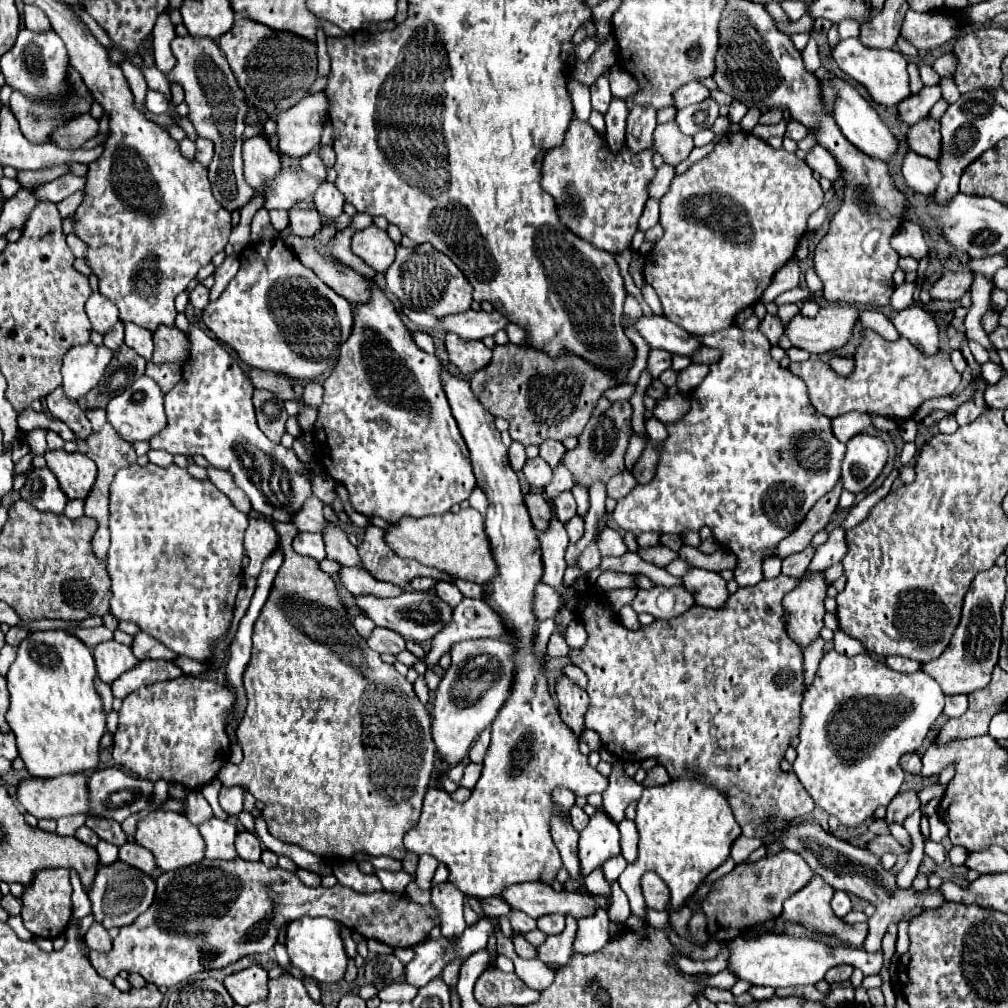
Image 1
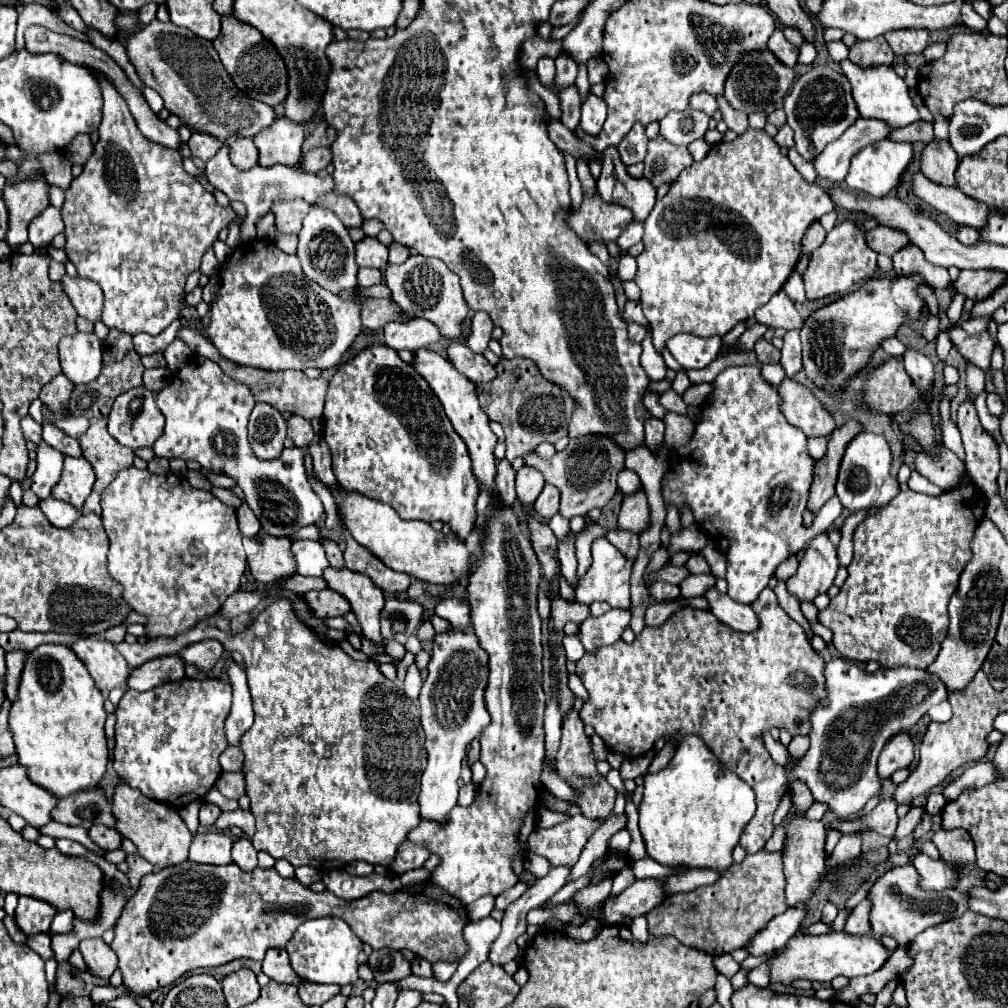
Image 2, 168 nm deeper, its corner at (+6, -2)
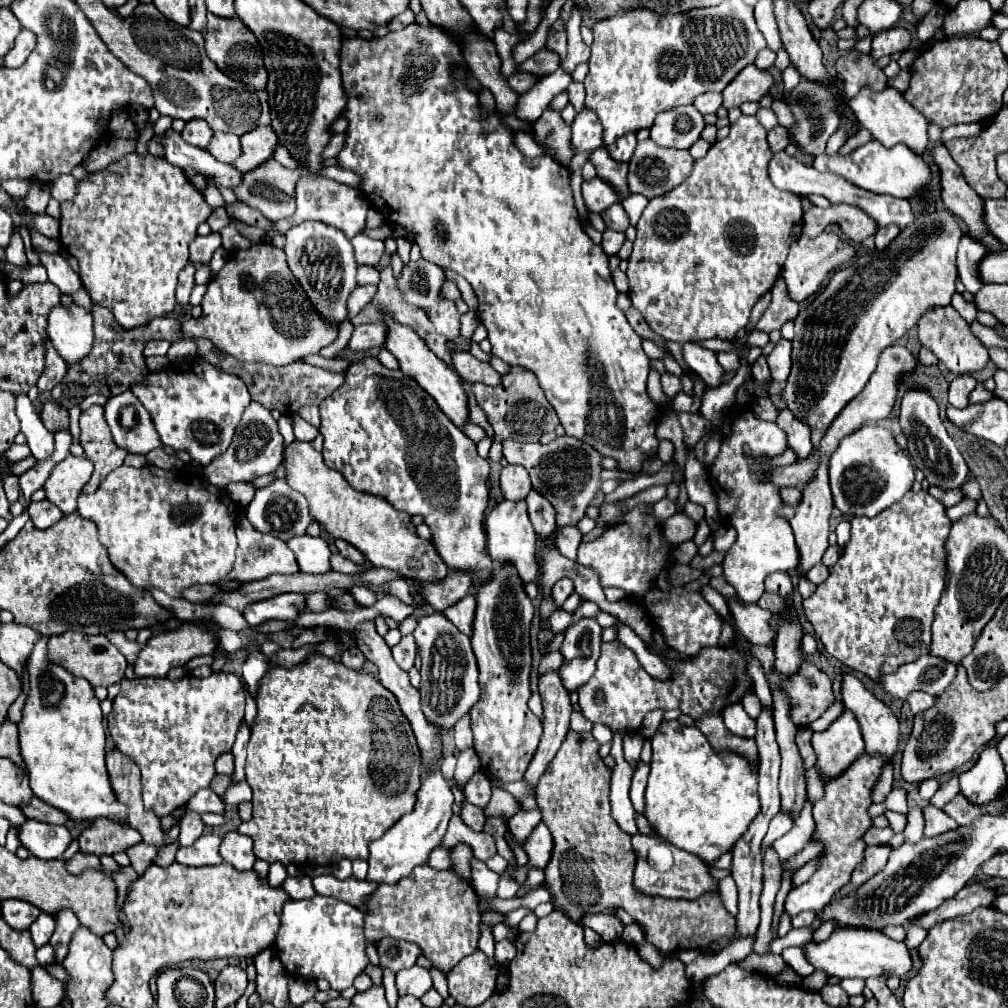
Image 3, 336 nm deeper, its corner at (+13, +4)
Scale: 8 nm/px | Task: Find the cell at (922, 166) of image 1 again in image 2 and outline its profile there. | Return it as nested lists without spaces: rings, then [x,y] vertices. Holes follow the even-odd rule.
[[[921,171],[913,175],[911,187],[913,187],[915,197],[923,199],[925,203],[945,213],[949,219],[953,219],[959,225],[969,225],[977,229],[981,227],[981,223],[985,223],[985,215],[989,215],[989,211],[997,211],[981,201],[967,197],[957,187],[945,187],[941,183],[931,181]]]

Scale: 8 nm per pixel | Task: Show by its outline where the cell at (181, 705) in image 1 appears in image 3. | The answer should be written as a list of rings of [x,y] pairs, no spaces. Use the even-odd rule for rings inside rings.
[[[214,673],[206,679],[186,675],[178,681],[170,679],[122,679],[120,693],[114,699],[112,711],[108,715],[108,729],[116,747],[136,761],[142,771],[142,793],[144,807],[152,809],[158,817],[172,813],[196,795],[196,791],[210,787],[210,781],[216,775],[216,759],[230,751],[238,733],[238,725],[244,719],[246,707],[246,689],[240,677],[234,673]]]

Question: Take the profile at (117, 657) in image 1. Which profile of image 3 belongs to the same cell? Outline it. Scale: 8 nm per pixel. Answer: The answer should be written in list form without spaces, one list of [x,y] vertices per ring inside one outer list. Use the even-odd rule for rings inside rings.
[[[70,631],[70,633],[62,633],[62,637],[50,637],[48,661],[64,667],[74,677],[84,677],[92,687],[98,687],[98,685],[108,687],[112,683],[120,683],[126,669],[126,659],[106,639],[106,635],[86,635],[82,631]]]

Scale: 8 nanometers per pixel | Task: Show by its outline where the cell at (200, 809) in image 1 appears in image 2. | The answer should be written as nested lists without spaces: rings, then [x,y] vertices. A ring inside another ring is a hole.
[[[239,808],[235,811],[222,812],[215,822],[215,826],[220,828],[219,830],[237,826],[243,830],[247,837],[253,837],[256,831],[256,820],[250,810]]]

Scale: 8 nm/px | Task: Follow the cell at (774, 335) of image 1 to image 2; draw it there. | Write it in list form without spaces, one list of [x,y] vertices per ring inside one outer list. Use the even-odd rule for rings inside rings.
[[[763,337],[755,343],[755,353],[761,363],[777,363],[779,361],[779,351]]]

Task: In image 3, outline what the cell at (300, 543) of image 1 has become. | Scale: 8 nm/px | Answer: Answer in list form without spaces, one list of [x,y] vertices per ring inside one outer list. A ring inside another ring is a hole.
[[[302,535],[302,537],[292,537],[288,545],[296,553],[300,571],[318,573],[318,575],[332,571],[332,565],[330,565],[332,553],[326,539]]]

